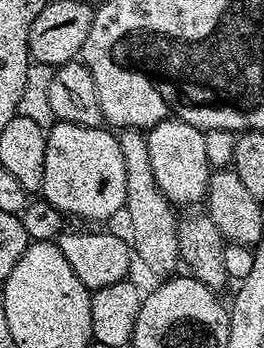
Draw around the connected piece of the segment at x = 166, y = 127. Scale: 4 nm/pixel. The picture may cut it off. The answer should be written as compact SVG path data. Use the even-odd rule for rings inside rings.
M167 118L159 122L147 132L147 155L151 157L151 171L155 173L155 182L159 182L159 190L174 206L180 204L198 204L204 201L211 175L211 165L207 162L207 142L205 133L200 128L191 126L182 120Z

